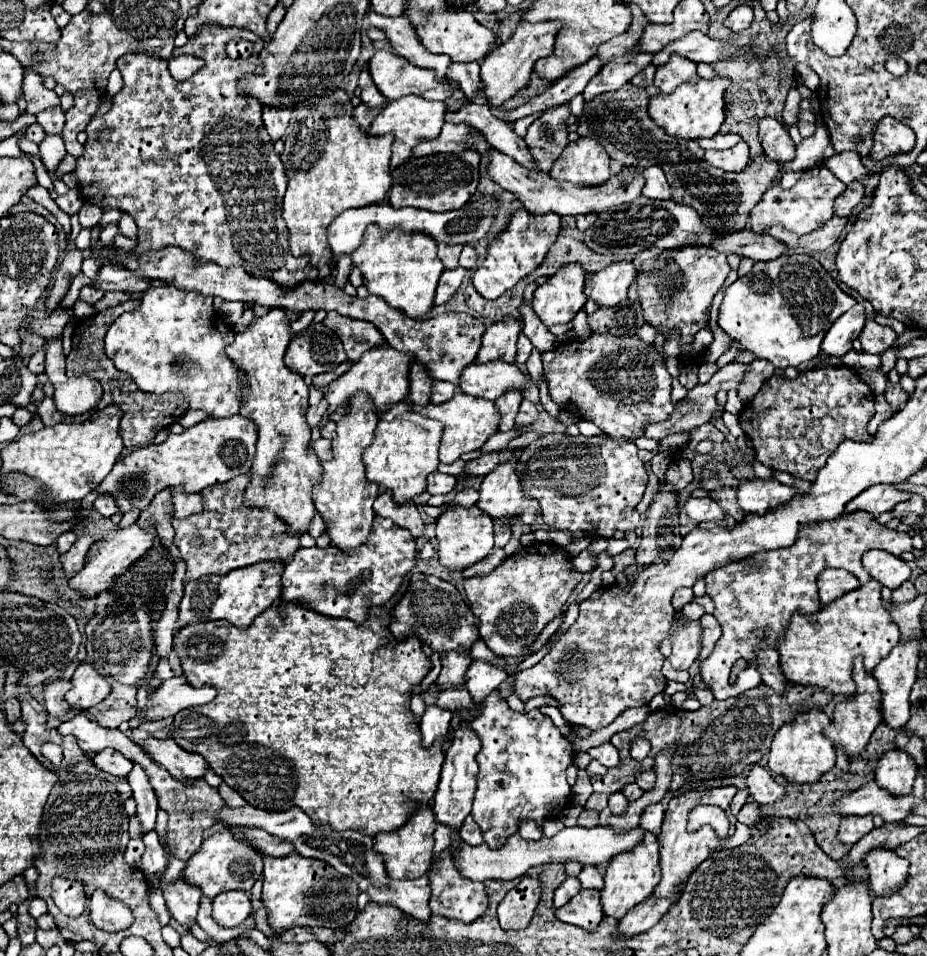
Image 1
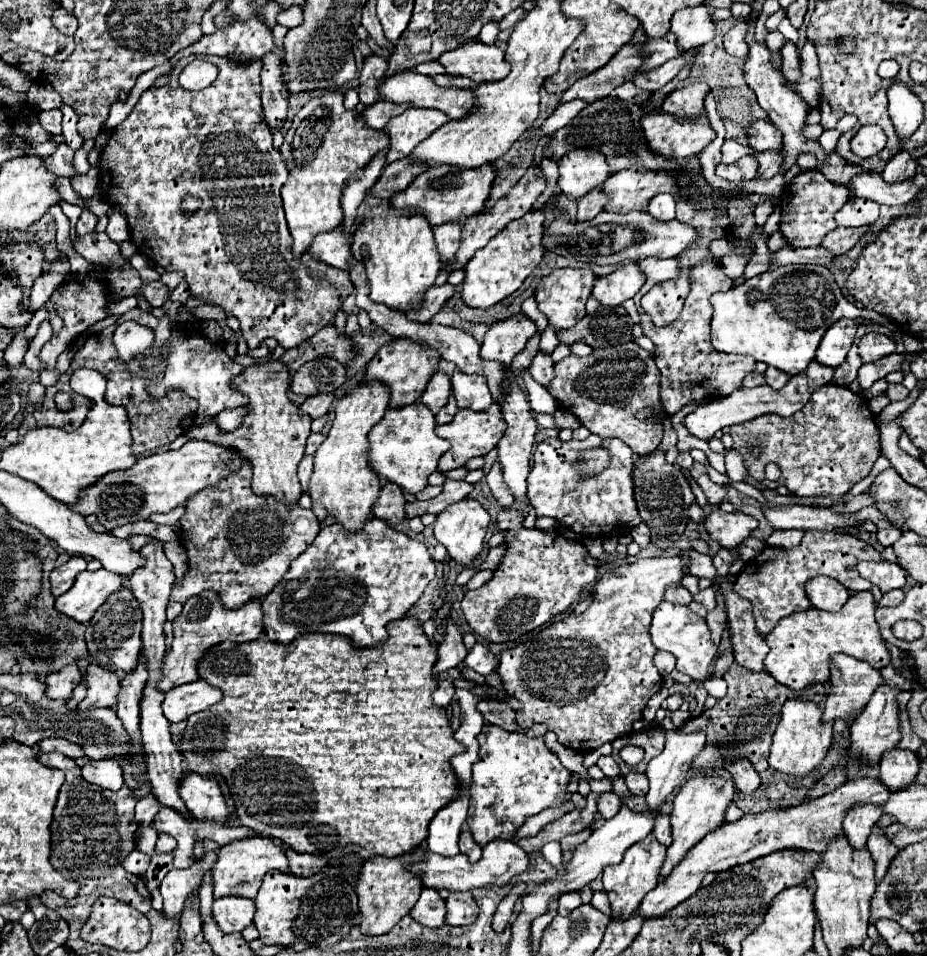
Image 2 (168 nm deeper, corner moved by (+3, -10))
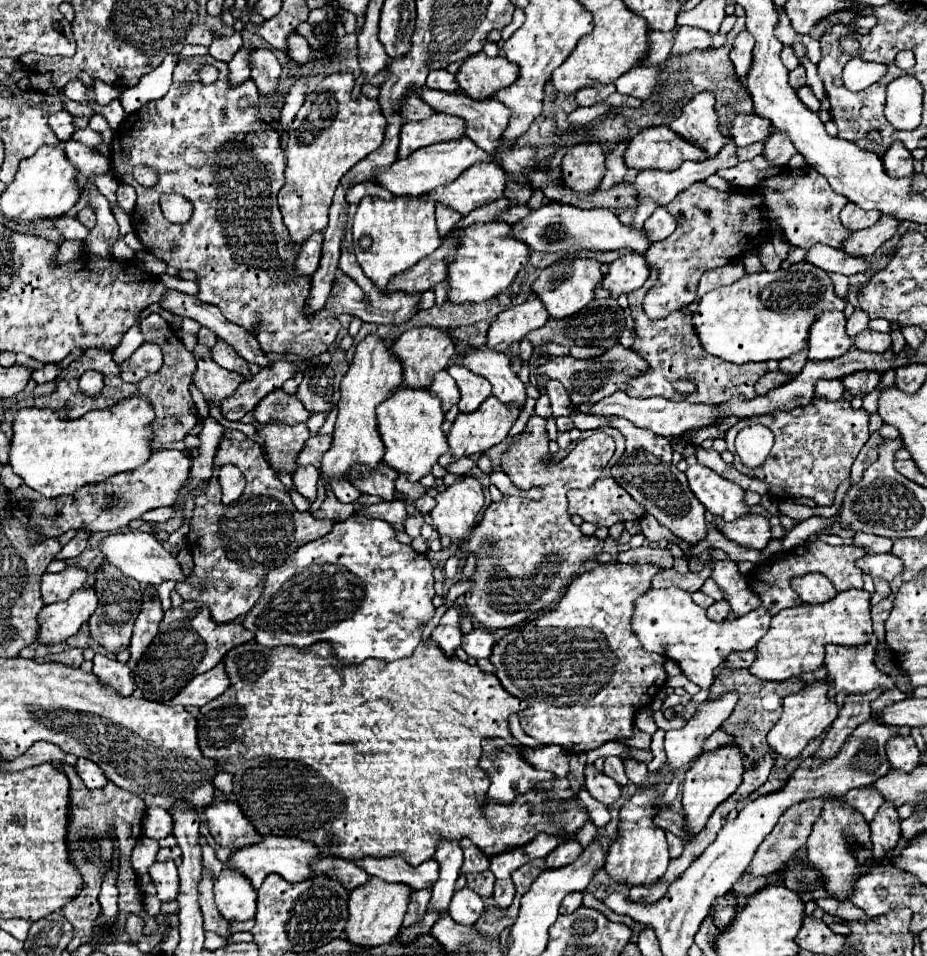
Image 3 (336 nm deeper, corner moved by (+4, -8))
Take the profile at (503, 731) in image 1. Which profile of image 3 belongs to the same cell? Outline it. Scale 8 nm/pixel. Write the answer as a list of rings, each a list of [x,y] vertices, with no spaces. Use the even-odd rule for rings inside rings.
[[[484,739],[482,741],[482,749],[484,749],[484,755],[480,759],[480,767],[484,769],[484,773],[488,775],[490,779],[490,787],[488,787],[488,793],[486,797],[490,801],[496,801],[496,803],[502,803],[502,805],[508,805],[512,803],[518,795],[524,795],[528,793],[530,789],[534,789],[538,783],[542,781],[552,781],[554,779],[554,773],[548,773],[548,771],[538,771],[534,765],[530,765],[524,755],[522,755],[522,749],[518,745],[510,745],[510,743],[504,743],[502,739]]]

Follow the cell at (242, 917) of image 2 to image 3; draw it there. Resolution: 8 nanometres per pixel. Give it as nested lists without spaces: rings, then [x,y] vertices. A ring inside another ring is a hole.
[[[220,873],[214,883],[214,903],[226,921],[250,921],[256,915],[256,891],[238,873]]]

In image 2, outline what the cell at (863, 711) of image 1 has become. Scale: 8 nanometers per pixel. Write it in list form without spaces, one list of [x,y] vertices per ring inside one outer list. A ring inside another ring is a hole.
[[[833,655],[833,657],[831,657],[831,677],[829,677],[829,683],[831,683],[831,687],[829,687],[827,701],[825,701],[823,721],[845,719],[845,721],[849,723],[847,715],[849,715],[851,711],[859,711],[859,709],[863,709],[863,707],[869,703],[871,695],[877,691],[877,687],[879,687],[879,685],[885,685],[885,679],[881,677],[881,673],[879,673],[877,669],[873,669],[873,667],[871,667],[869,663],[865,663],[865,661],[859,661],[859,659],[855,659],[855,657],[849,657],[849,655]]]

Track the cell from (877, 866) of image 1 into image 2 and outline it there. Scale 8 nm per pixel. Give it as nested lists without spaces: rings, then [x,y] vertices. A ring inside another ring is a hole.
[[[873,827],[869,839],[867,839],[867,849],[871,851],[873,855],[873,861],[875,861],[875,877],[877,881],[883,879],[883,875],[887,873],[891,861],[893,861],[893,855],[899,851],[885,835],[885,829],[881,827]]]

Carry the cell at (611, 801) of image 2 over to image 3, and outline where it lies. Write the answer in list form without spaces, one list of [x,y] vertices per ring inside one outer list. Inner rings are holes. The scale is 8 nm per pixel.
[[[588,765],[584,775],[586,775],[586,783],[584,785],[586,785],[588,793],[596,801],[600,801],[602,805],[610,807],[610,805],[614,805],[620,799],[620,785],[614,779],[606,777],[604,773],[598,773],[594,769],[594,765]]]

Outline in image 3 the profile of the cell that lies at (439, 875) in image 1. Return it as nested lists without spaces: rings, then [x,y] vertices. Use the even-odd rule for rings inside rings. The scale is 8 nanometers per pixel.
[[[468,887],[456,891],[450,901],[450,917],[460,925],[474,925],[478,917],[484,913],[482,899]]]

